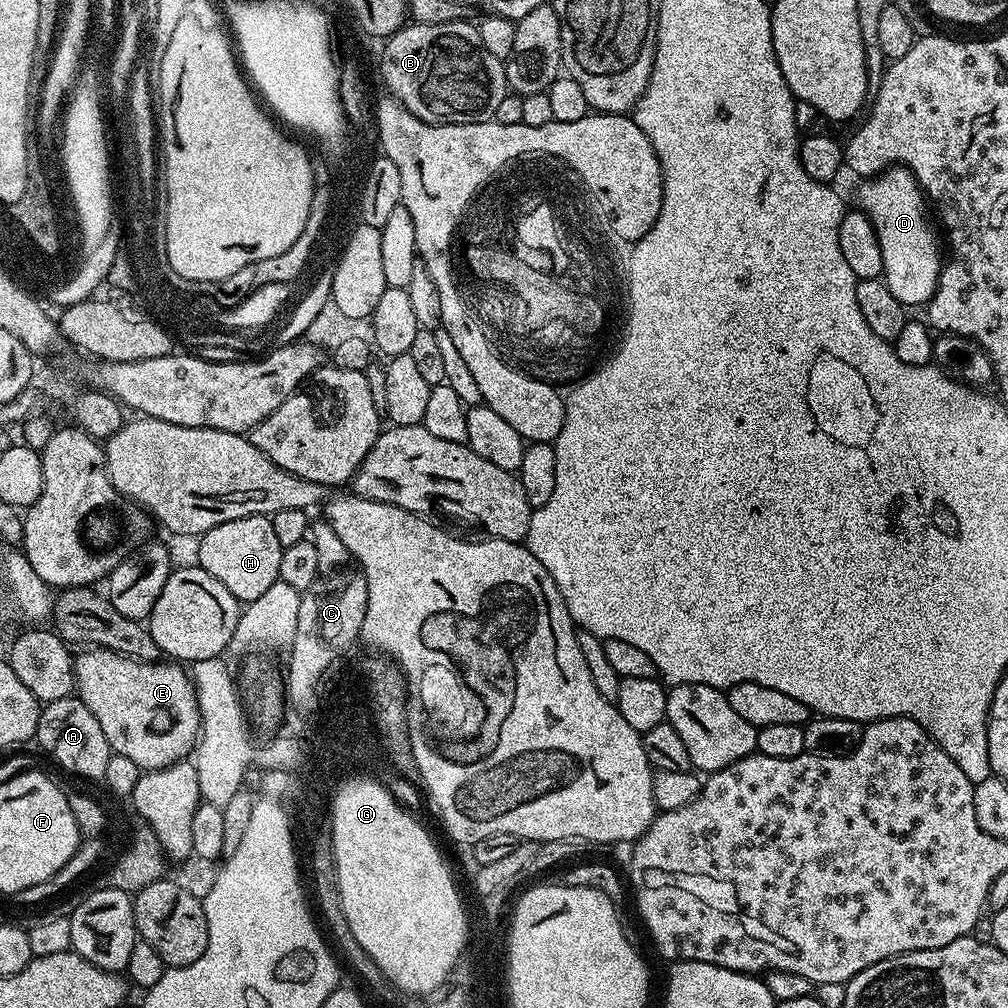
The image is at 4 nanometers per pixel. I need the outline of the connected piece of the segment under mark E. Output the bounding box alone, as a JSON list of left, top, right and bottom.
[74,646,202,770]

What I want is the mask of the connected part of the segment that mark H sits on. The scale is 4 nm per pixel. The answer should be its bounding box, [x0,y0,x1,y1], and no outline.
[196,516,284,602]

